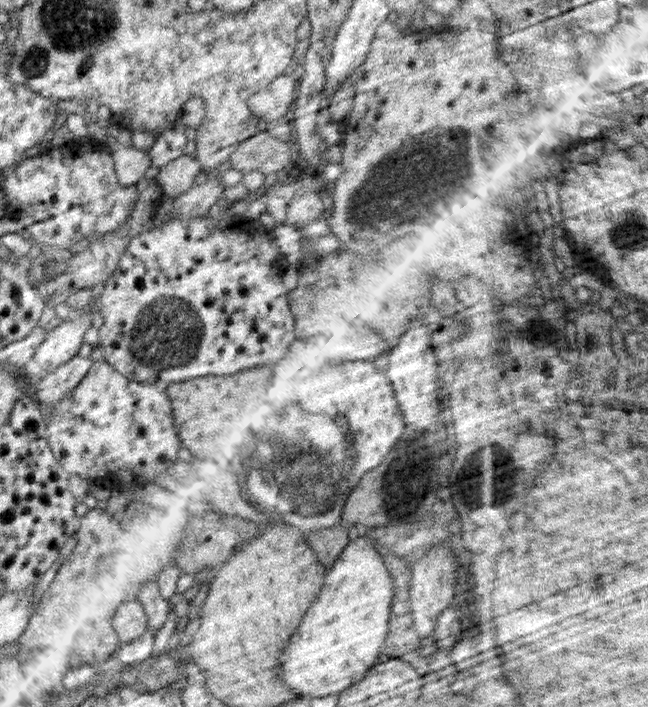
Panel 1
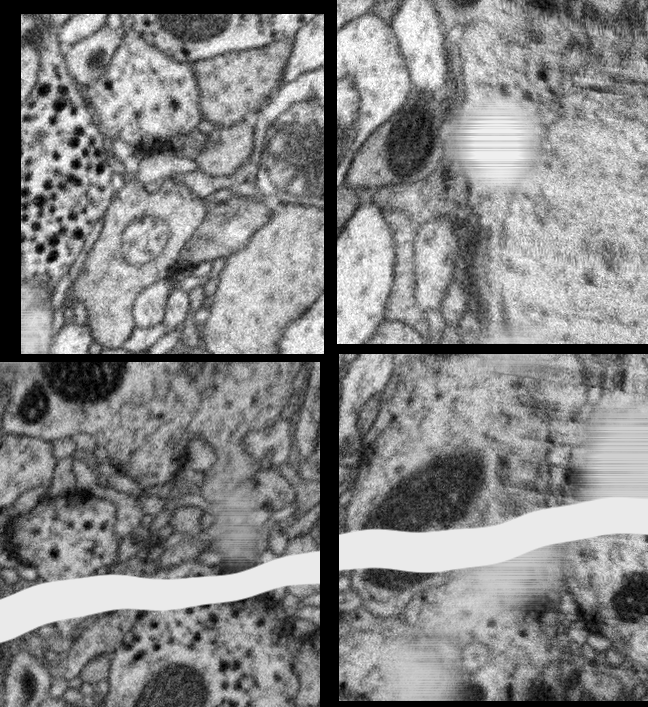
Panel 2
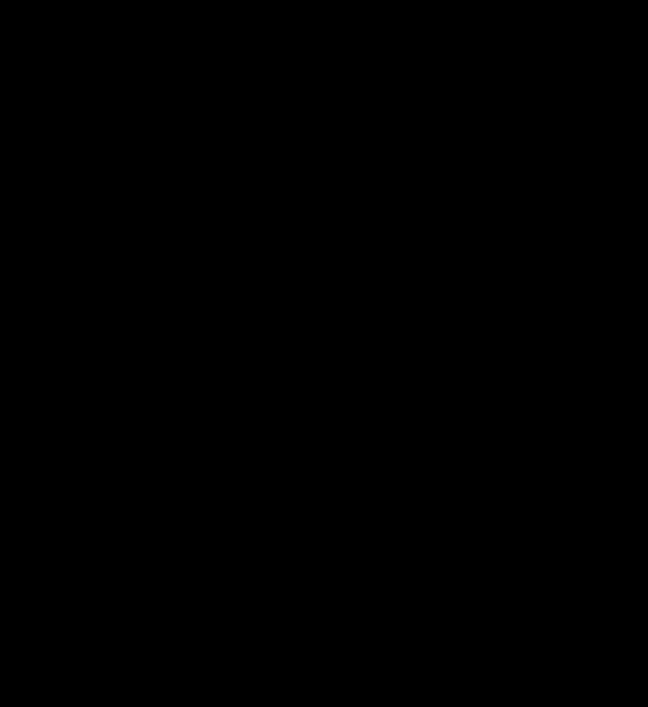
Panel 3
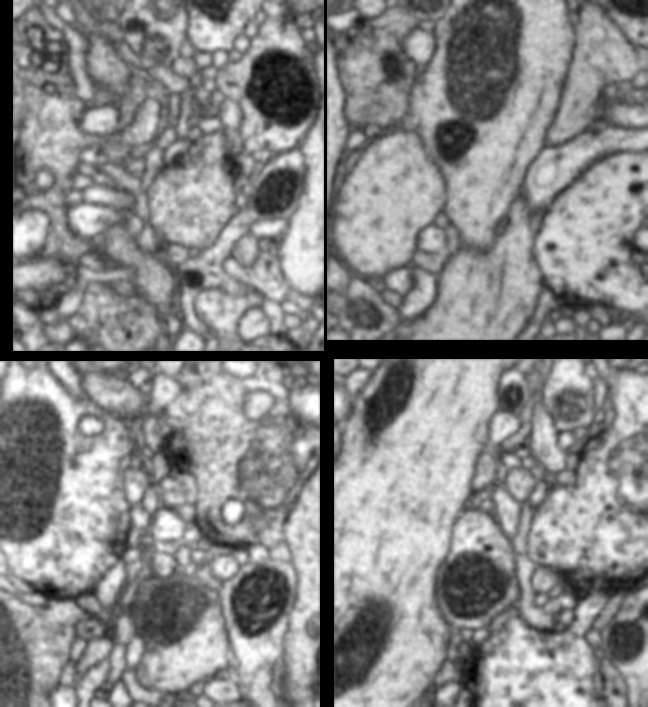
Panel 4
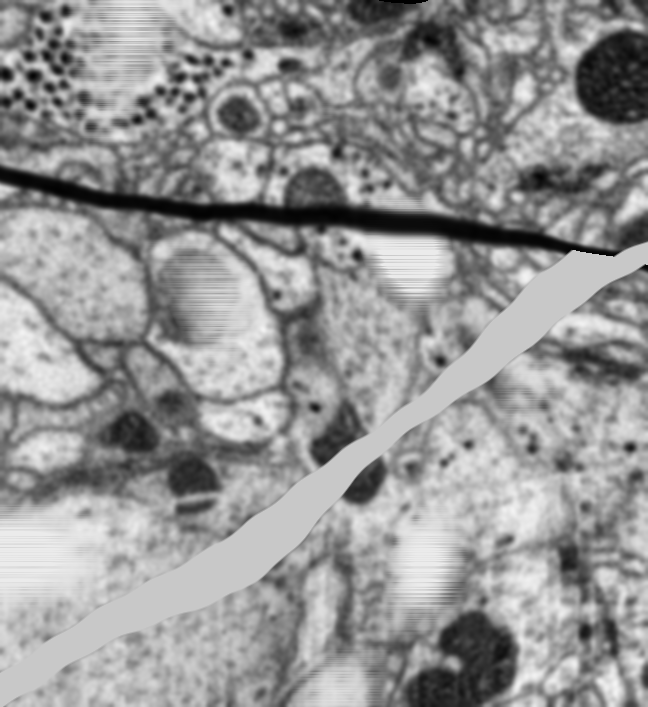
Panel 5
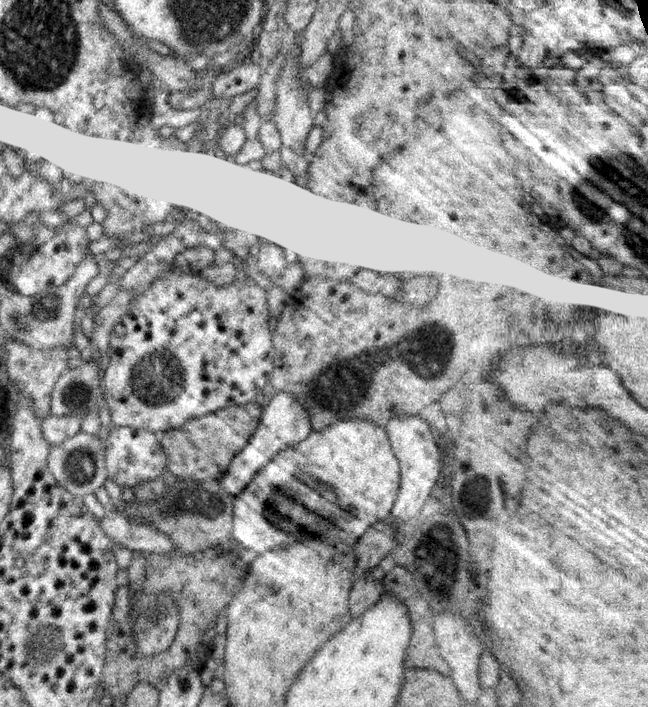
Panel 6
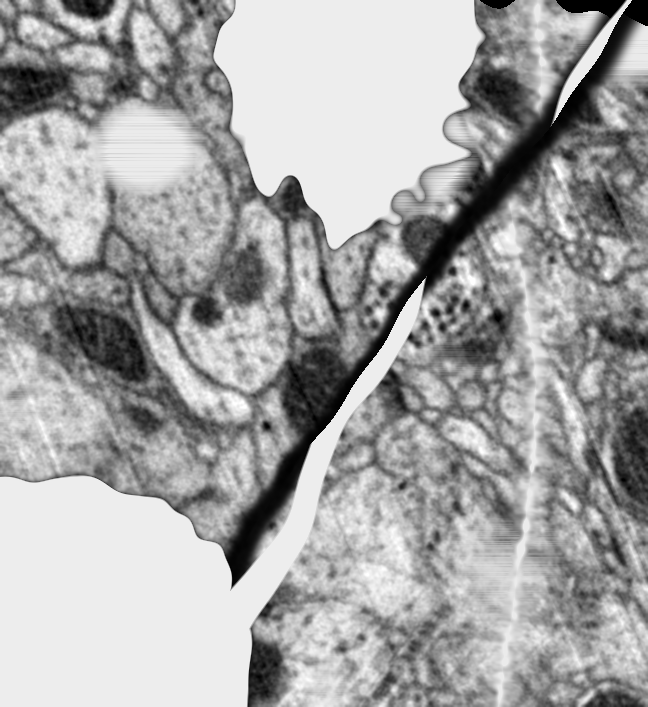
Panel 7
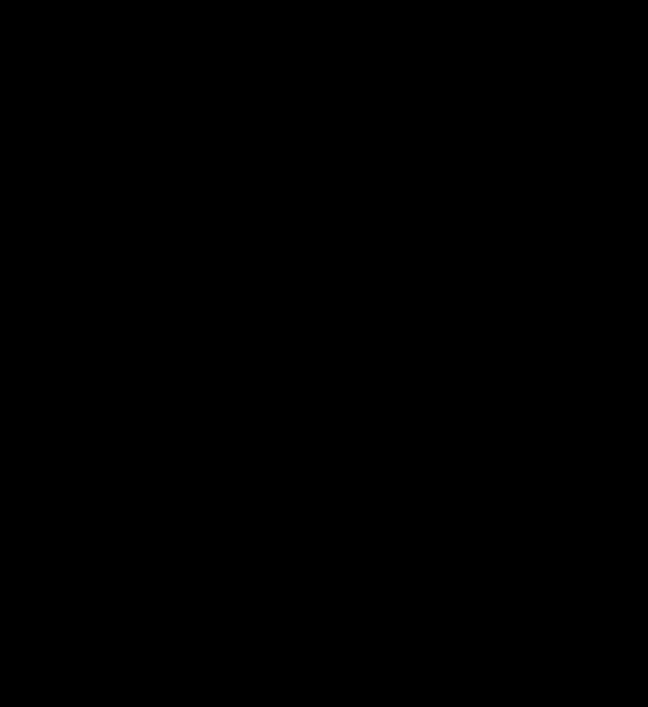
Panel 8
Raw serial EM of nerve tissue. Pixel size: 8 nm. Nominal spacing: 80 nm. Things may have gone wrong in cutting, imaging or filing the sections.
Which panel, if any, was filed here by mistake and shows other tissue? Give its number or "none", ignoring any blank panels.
4

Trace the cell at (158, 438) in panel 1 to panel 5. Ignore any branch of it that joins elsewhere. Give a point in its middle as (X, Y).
(237, 172)

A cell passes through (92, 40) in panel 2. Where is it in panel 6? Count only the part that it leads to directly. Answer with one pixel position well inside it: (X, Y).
(80, 466)

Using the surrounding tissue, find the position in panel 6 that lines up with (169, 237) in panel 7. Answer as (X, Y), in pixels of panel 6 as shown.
(316, 581)

